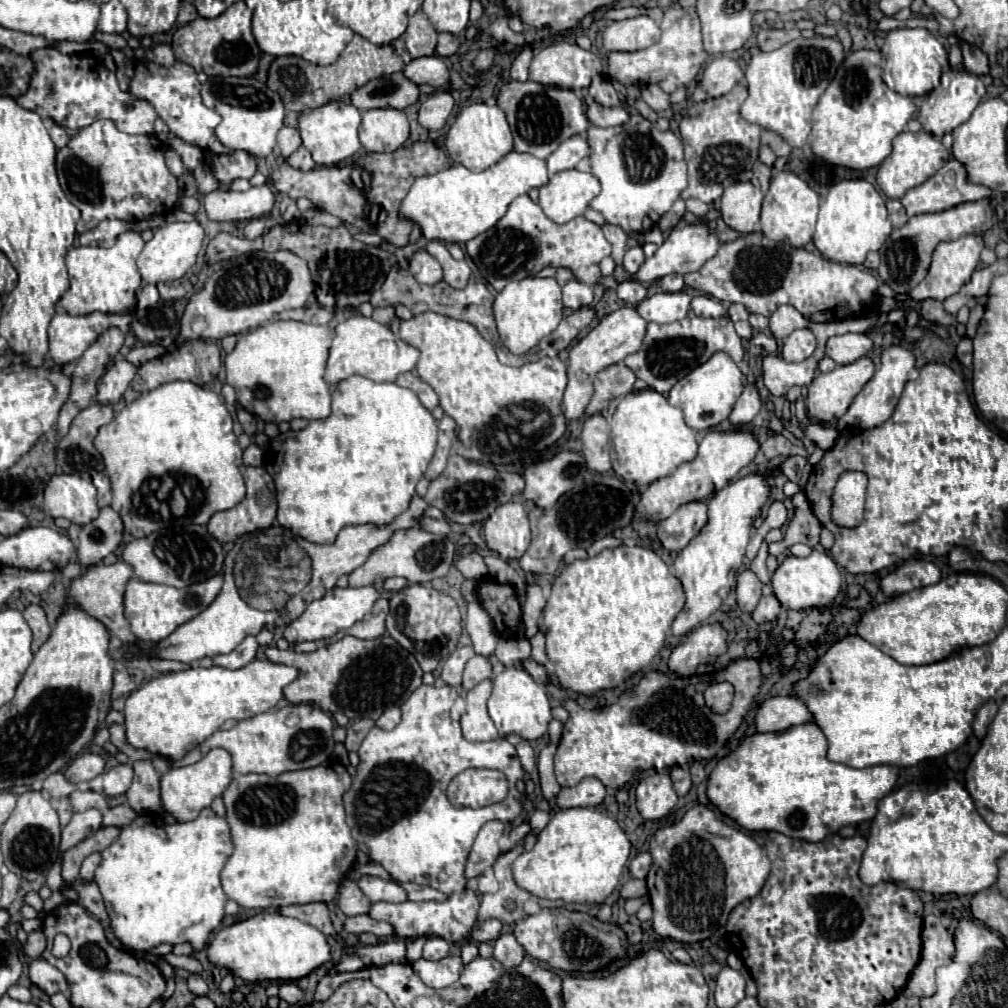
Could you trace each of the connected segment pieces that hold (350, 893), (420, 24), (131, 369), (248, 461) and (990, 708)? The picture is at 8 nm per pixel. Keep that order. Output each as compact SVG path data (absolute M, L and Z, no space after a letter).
M344 880L338 890L338 906L346 916L358 916L358 914L368 914L372 902L370 898L364 896L356 880Z
M418 10L408 24L408 30L404 32L406 36L406 46L412 58L420 58L420 56L432 56L436 50L436 36L438 32L434 30L434 26L430 24L430 20L426 18L426 14L422 10Z
M124 358L116 360L106 370L106 374L102 376L102 380L98 384L96 400L102 404L116 404L122 398L122 394L126 392L126 388L130 386L130 382L134 380L136 370L138 368L134 364L130 364L128 360L124 360Z
M252 442L252 444L244 450L244 464L246 464L246 466L262 466L262 462L264 462L262 450Z
M986 702L986 706L982 706L974 718L974 734L978 740L984 740L986 732L988 732L988 726L990 722L994 720L998 712L998 704L996 702Z

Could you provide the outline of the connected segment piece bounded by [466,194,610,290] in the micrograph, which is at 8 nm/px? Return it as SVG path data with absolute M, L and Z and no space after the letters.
M524 194L508 206L506 216L502 216L494 228L468 240L466 252L478 266L480 274L488 280L488 284L496 290L502 290L508 280L536 276L548 266L570 268L584 284L596 284L600 280L598 264L604 256L610 256L610 244L598 224L578 216L560 226L546 218L542 208L532 202L528 194Z

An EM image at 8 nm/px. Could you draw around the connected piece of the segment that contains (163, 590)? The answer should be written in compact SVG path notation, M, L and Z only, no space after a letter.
M214 576L206 582L198 582L198 584L182 588L182 590L178 590L174 586L150 584L150 582L142 582L140 578L132 578L126 586L126 598L124 598L126 618L130 620L134 634L142 642L158 644L164 638L168 638L178 626L186 624L188 620L198 616L202 610L206 610L218 596L220 588L222 588L222 576Z

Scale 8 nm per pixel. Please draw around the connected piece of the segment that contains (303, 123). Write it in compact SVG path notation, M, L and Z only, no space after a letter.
M328 102L320 108L304 112L298 122L298 128L300 128L302 144L310 150L314 162L320 166L334 166L344 160L354 158L360 152L362 148L358 140L360 124L362 124L362 114L358 108L346 102Z

